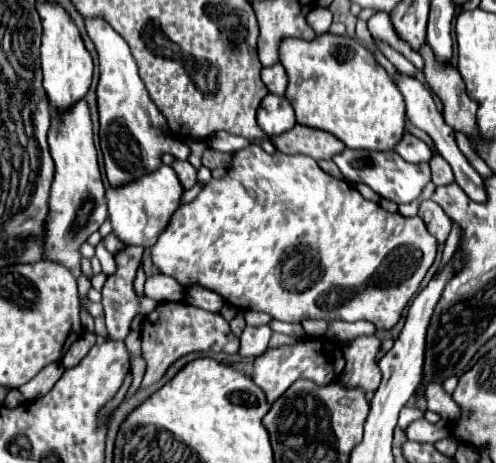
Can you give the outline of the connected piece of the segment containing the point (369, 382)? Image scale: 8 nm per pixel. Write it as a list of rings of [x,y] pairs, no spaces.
[[[360,336],[344,344],[346,370],[338,380],[344,388],[362,388],[376,392],[382,380],[381,371],[375,362],[382,342],[376,336]]]

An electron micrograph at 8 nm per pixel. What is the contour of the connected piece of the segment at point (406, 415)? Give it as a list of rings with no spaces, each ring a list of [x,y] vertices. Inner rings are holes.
[[[404,408],[404,410],[402,410],[402,414],[400,414],[400,420],[398,420],[398,426],[400,426],[402,430],[406,430],[412,422],[422,420],[422,418],[424,418],[424,412],[414,410],[414,408]]]

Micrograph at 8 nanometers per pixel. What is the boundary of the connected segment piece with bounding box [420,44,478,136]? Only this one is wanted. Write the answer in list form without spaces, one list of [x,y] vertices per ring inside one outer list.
[[[422,44],[420,54],[424,58],[424,74],[428,86],[434,94],[440,96],[444,104],[444,120],[454,130],[460,130],[468,136],[476,136],[474,114],[478,110],[476,102],[468,98],[464,80],[454,64],[438,62],[434,50],[428,44]]]

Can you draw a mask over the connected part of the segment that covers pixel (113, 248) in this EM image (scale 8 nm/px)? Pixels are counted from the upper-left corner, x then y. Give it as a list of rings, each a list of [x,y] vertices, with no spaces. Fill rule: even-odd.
[[[110,232],[108,236],[104,236],[104,238],[102,238],[102,244],[104,244],[104,246],[106,246],[106,250],[108,250],[110,254],[114,254],[114,256],[126,248],[126,244],[118,242],[118,238],[116,238],[112,232]]]

